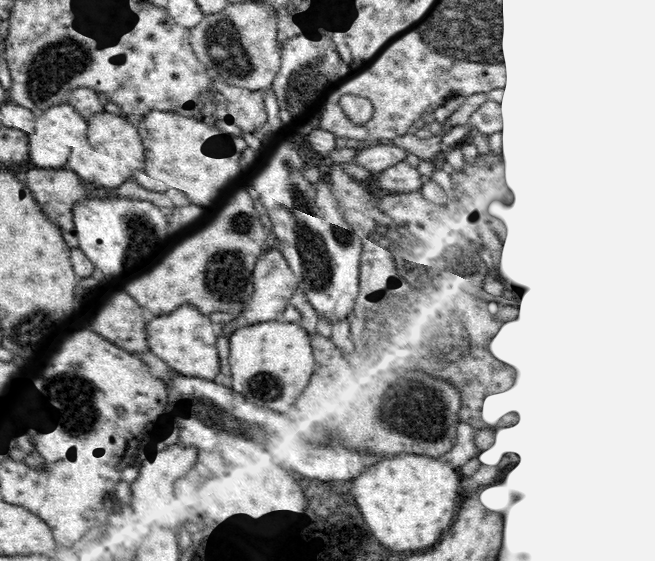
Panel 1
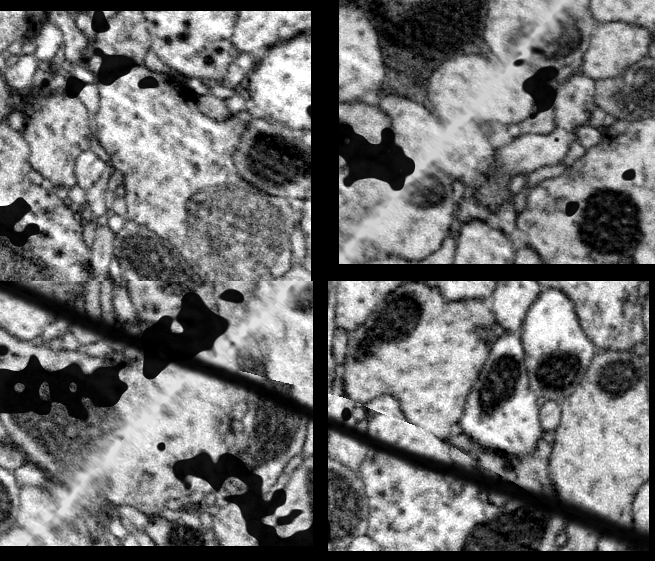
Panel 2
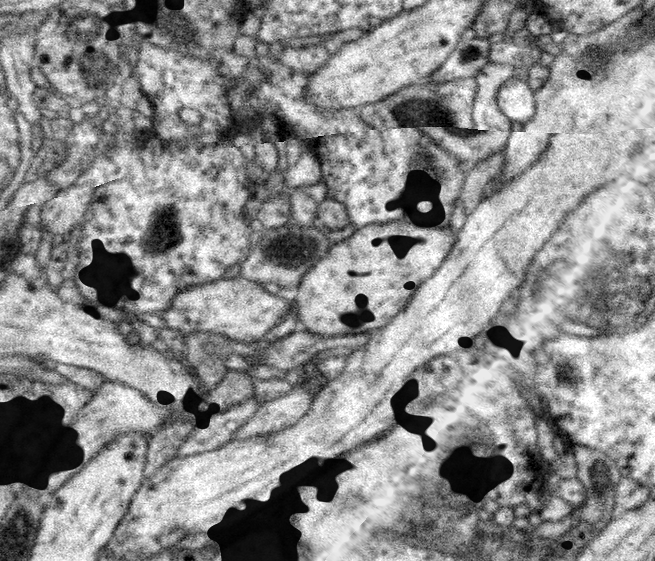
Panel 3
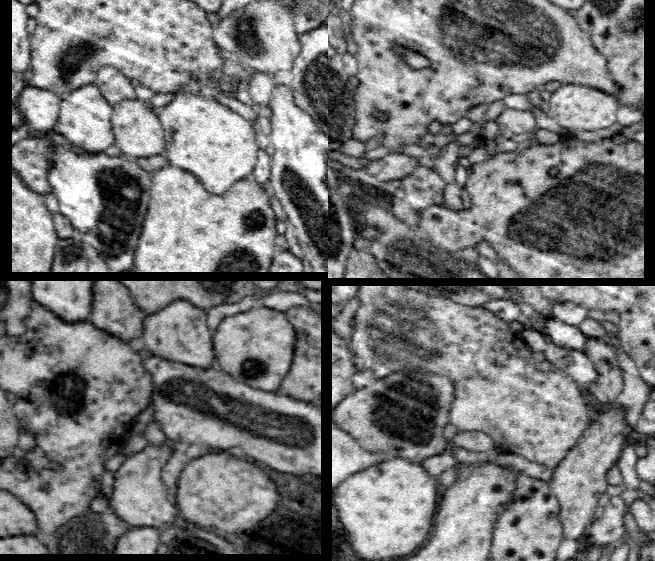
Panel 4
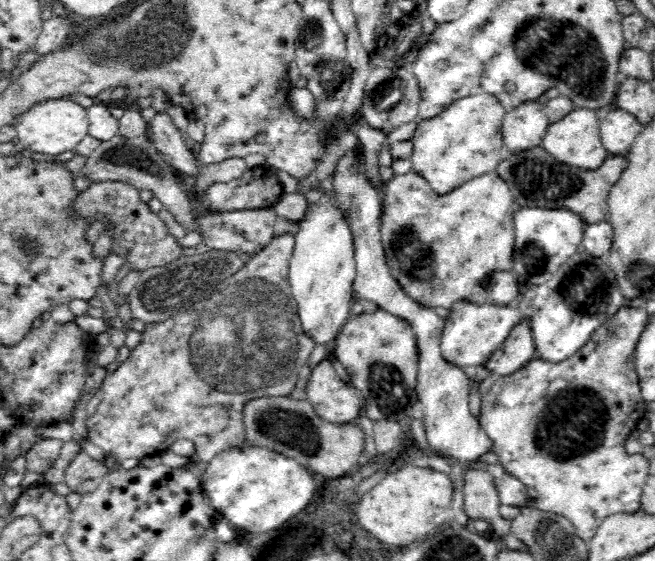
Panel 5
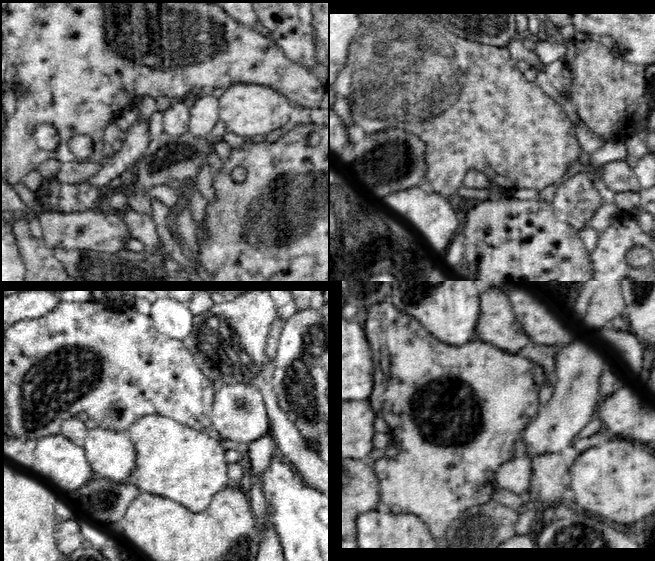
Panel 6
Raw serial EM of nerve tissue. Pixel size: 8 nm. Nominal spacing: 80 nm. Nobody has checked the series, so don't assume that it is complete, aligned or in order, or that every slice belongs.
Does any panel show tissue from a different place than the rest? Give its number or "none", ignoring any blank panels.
3

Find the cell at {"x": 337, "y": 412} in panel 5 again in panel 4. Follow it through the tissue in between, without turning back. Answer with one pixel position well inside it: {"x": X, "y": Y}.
{"x": 316, "y": 364}

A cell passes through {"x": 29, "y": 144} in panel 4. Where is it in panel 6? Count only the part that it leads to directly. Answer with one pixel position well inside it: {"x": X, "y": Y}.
{"x": 101, "y": 499}

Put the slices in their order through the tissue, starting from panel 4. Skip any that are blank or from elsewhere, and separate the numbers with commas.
4, 1, 2, 6, 5

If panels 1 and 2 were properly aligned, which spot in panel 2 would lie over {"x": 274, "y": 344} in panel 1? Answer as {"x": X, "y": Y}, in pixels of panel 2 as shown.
{"x": 402, "y": 232}

